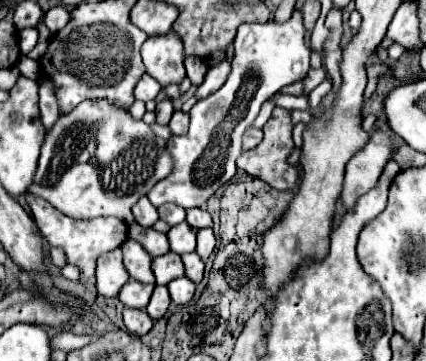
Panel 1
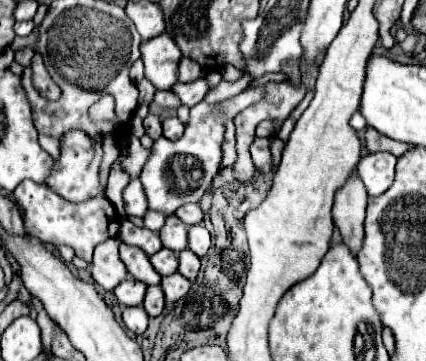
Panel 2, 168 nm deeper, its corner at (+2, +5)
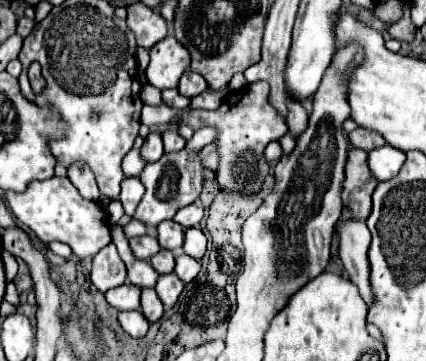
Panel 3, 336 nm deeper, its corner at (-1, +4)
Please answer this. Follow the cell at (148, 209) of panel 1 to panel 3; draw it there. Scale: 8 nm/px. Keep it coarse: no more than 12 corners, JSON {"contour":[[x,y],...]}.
{"contour":[[139,177],[121,183],[119,201],[131,217],[143,197]]}

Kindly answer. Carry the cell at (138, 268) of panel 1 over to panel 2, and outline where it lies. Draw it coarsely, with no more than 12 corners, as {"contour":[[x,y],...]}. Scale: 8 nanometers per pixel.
{"contour":[[120,244],[128,274],[144,284],[160,284],[140,248]]}

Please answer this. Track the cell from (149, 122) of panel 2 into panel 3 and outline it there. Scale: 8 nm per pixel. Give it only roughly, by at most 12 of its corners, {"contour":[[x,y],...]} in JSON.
{"contour":[[149,133],[141,159],[145,163],[159,161],[163,141],[159,133]]}

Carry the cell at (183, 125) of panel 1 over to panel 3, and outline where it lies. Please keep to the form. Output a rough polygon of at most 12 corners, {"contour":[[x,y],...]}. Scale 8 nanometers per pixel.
{"contour":[[177,129],[163,133],[165,153],[181,151],[185,139]]}

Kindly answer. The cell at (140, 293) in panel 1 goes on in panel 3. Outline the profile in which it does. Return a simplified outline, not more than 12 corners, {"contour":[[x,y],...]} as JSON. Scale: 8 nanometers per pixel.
{"contour":[[123,283],[105,299],[117,311],[139,309],[141,289]]}

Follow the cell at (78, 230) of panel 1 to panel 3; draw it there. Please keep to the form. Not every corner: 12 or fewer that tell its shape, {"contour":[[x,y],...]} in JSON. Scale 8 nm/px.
{"contour":[[67,177],[3,191],[19,223],[81,261],[111,243],[107,213]]}

